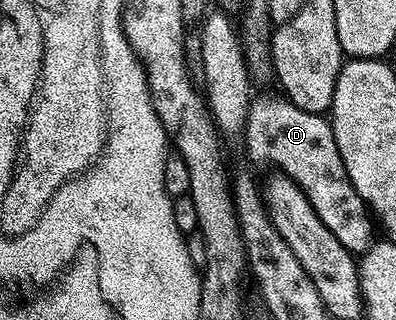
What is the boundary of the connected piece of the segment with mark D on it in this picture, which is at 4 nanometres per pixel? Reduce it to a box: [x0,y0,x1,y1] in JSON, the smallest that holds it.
[244,96,374,256]

